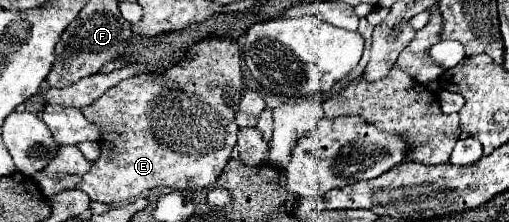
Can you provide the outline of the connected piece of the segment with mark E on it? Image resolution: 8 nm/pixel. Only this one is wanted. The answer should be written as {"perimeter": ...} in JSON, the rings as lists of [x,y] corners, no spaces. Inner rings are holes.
{"perimeter":[[[229,37],[201,39],[195,45],[195,51],[189,51],[185,59],[177,61],[159,77],[137,75],[107,89],[93,105],[81,109],[87,121],[101,127],[101,137],[97,141],[101,147],[101,157],[91,161],[89,173],[81,175],[75,189],[85,191],[91,201],[109,205],[129,203],[153,187],[195,191],[213,185],[231,159],[231,151],[237,143],[239,127],[235,123],[235,109],[245,89],[247,87],[241,77],[239,45]]]}

